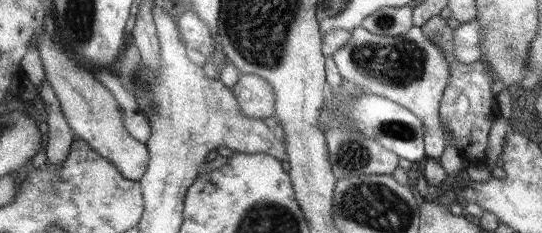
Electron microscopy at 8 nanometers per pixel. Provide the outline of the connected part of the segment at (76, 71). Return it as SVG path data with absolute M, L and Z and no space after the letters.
M47 31L42 32L34 40L39 50L39 58L43 61L45 67L46 79L55 89L55 94L59 99L64 117L67 119L69 126L74 130L76 138L83 139L97 154L104 156L112 162L117 170L126 178L132 181L140 181L143 175L148 171L150 156L146 144L135 140L129 131L125 128L120 104L115 97L109 92L101 82L92 76L87 69L83 70L83 62L76 60L61 46L57 44Z

